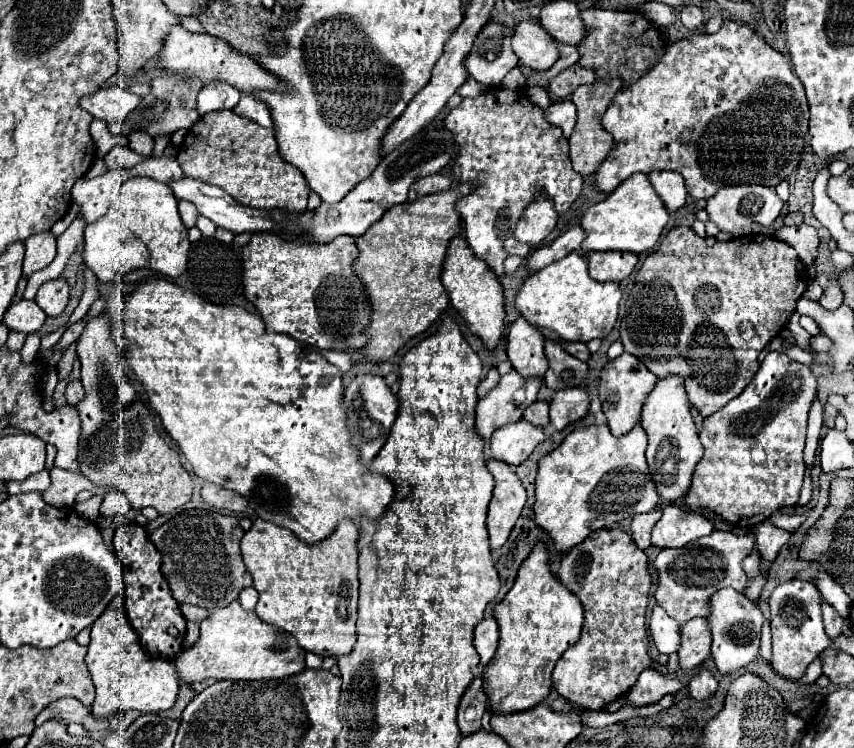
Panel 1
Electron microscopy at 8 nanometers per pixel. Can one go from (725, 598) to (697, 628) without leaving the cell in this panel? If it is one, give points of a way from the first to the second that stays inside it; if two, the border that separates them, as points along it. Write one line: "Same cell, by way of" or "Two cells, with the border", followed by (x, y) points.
Two cells, with the border (705, 618), (705, 620), (708, 621), (712, 638), (711, 657)

